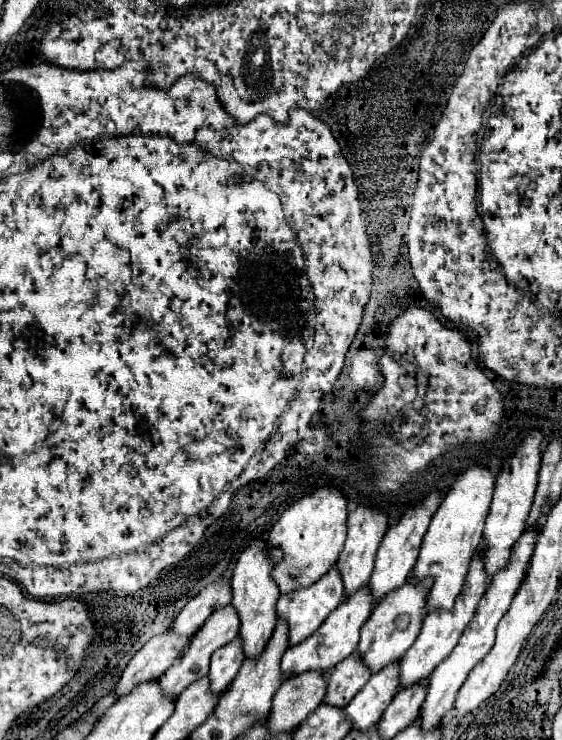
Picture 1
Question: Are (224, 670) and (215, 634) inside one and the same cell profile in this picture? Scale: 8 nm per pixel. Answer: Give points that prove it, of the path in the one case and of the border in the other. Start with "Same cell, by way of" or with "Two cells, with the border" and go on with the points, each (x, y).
Two cells, with the border (207, 677), (213, 652), (229, 645), (238, 637)

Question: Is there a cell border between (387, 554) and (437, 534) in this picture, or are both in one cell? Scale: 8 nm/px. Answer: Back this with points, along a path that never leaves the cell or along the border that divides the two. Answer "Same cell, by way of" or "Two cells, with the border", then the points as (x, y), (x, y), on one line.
Two cells, with the border (411, 577), (410, 569), (413, 569), (414, 561), (417, 561), (423, 538), (427, 533), (431, 518), (439, 509), (442, 496)

